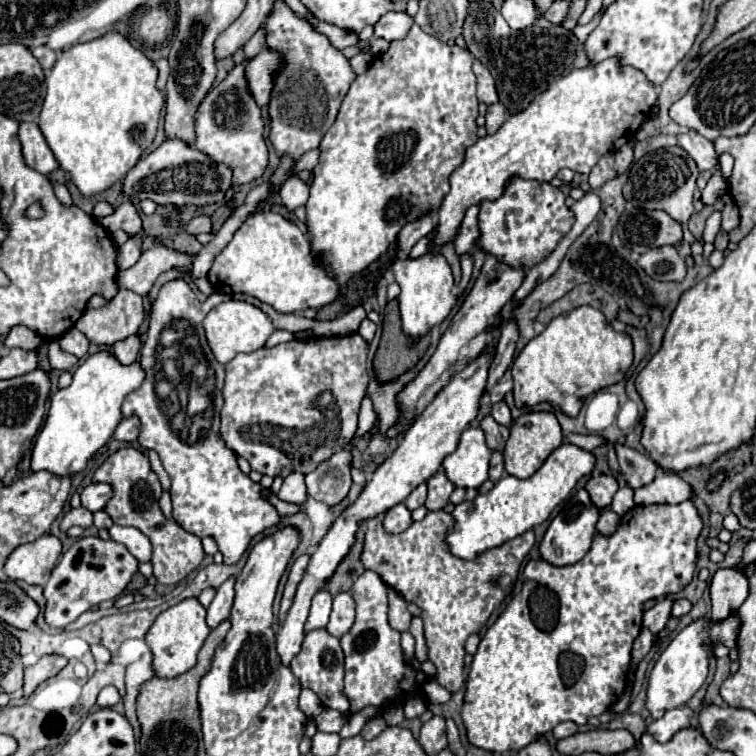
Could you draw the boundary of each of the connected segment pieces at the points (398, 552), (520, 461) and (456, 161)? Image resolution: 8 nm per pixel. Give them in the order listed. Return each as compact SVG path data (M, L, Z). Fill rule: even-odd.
M428 512L422 522L414 522L402 534L388 534L382 528L382 518L384 514L366 520L368 532L360 560L368 570L376 572L388 586L422 610L428 658L438 668L436 682L448 692L458 692L464 684L464 644L470 634L486 626L494 608L512 592L518 570L534 544L534 532L528 530L468 562L448 552L444 538L454 524L448 512Z
M528 412L522 414L510 428L510 438L504 446L504 464L506 472L516 478L528 478L532 476L542 462L550 456L552 450L556 450L562 444L562 430L552 412Z
M414 24L410 28L406 38L390 42L388 52L384 52L382 56L376 56L372 60L370 68L352 82L352 86L350 86L350 90L348 90L348 94L342 102L342 108L338 112L336 122L332 124L332 128L324 134L324 138L320 142L322 154L320 154L320 162L312 170L314 180L312 180L312 186L310 186L310 200L306 202L306 226L308 226L308 234L310 234L310 252L316 260L316 264L322 266L324 272L330 278L340 278L342 274L352 276L352 274L364 270L368 264L372 264L378 256L382 256L388 250L388 246L396 240L396 236L398 236L398 232L402 230L404 224L416 220L418 216L422 216L426 212L436 210L442 204L442 198L446 196L446 192L450 190L450 184L448 184L450 174L462 164L466 148L472 146L478 140L476 118L478 118L476 76L472 72L472 56L470 56L468 50L464 50L456 44L448 46L446 42L426 34L418 24Z

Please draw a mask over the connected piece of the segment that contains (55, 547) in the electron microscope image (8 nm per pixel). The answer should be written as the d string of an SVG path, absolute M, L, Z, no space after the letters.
M44 534L38 540L18 546L4 564L4 574L10 580L24 580L32 586L44 586L62 552L58 538Z

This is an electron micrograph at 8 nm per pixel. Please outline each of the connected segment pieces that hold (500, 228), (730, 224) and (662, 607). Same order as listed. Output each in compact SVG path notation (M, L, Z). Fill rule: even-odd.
M512 178L498 200L482 202L478 220L478 246L508 266L522 266L526 270L544 260L574 224L572 210L564 204L560 188L554 188L548 182L524 178Z
M732 202L726 204L724 210L722 210L722 230L724 232L730 232L730 230L734 230L738 226L738 222L740 222L738 208Z
M660 598L654 608L650 608L650 610L644 612L644 626L646 626L652 634L658 634L658 632L666 626L666 622L668 622L668 618L670 618L672 605L673 601L670 600L670 598Z

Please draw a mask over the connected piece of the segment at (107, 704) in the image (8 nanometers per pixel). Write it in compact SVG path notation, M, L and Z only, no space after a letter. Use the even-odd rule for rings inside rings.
M106 686L100 694L98 694L98 706L100 708L112 708L114 704L118 704L122 700L122 696L118 694L118 690L114 686Z

